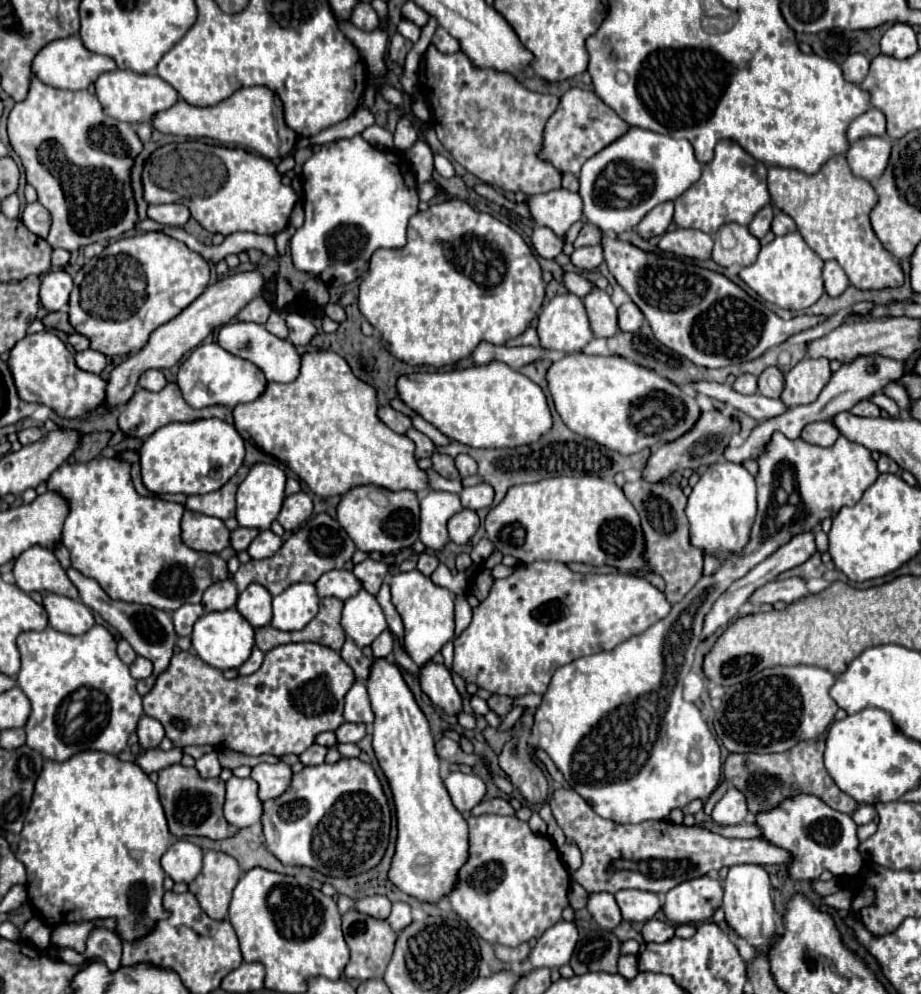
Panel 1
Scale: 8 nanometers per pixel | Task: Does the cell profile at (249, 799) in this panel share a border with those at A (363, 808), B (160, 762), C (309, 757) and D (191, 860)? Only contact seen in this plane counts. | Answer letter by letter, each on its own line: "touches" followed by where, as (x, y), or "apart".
A: touches (262, 812)
B: apart
C: apart
D: apart

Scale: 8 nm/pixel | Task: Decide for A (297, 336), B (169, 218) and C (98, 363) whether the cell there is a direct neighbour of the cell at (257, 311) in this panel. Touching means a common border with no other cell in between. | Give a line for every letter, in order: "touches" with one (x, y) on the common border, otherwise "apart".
A: apart
B: apart
C: apart

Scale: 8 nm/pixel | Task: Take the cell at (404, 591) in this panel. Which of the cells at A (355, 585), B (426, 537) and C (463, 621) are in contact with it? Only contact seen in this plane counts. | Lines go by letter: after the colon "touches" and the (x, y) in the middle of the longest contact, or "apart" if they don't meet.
A: apart
B: apart
C: touches (453, 616)

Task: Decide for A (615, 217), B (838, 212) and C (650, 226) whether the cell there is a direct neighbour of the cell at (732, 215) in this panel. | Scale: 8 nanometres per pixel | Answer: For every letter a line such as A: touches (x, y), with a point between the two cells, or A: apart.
A: touches (691, 183)
B: touches (767, 186)
C: touches (673, 211)

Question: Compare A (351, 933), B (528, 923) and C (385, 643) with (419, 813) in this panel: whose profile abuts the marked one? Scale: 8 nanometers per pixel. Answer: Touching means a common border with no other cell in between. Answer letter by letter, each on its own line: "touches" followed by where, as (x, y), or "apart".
A: apart
B: touches (467, 857)
C: touches (382, 659)

